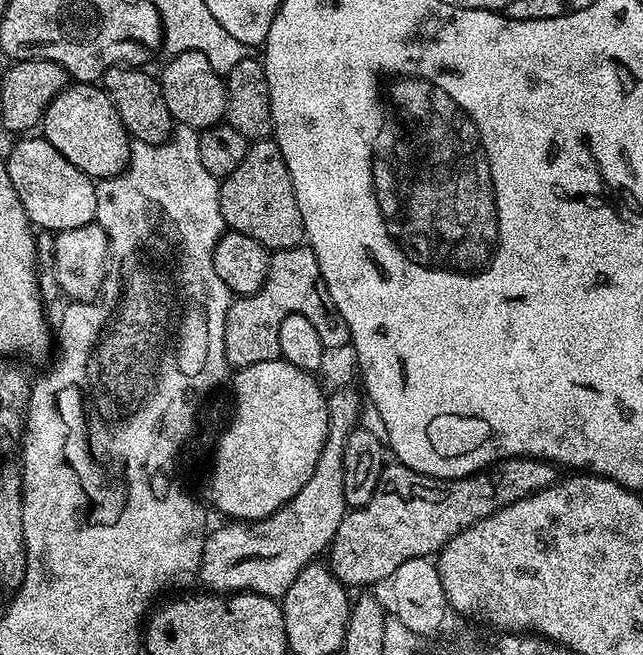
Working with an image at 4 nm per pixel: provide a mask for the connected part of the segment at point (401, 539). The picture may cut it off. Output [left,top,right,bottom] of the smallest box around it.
[330,458,557,590]

